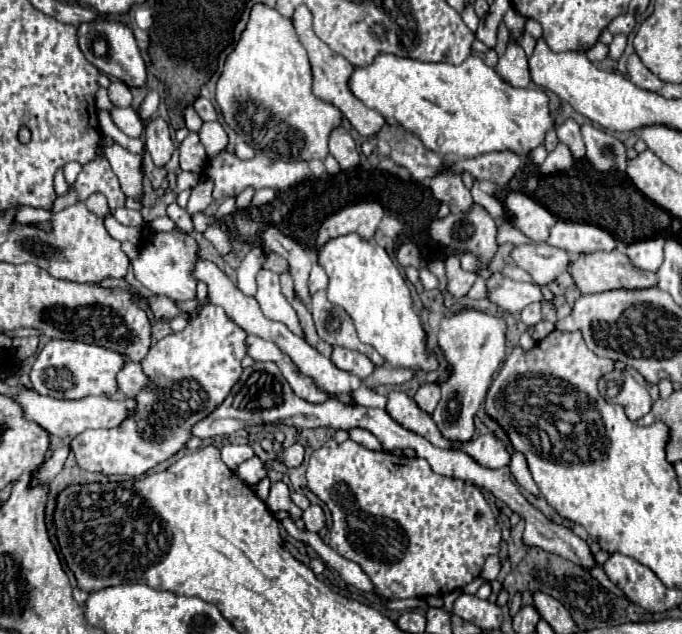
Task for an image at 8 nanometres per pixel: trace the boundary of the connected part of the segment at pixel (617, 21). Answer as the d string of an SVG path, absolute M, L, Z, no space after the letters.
M617 16L609 24L609 32L611 34L629 34L633 30L633 26L635 26L633 16Z

